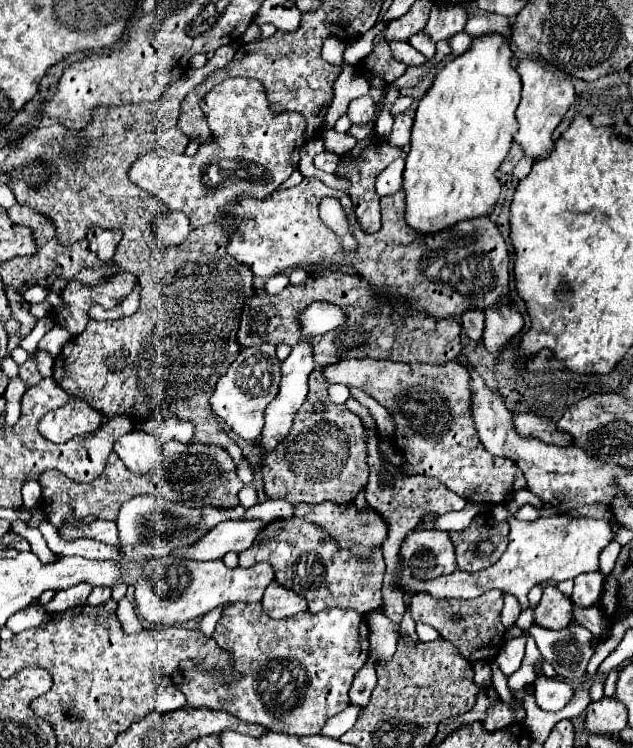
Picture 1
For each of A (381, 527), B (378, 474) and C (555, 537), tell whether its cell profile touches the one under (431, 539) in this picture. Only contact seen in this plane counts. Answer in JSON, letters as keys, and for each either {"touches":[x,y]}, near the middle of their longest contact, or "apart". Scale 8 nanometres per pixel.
{"A":"apart","B":{"touches":[400,546]},"C":{"touches":[428,578]}}

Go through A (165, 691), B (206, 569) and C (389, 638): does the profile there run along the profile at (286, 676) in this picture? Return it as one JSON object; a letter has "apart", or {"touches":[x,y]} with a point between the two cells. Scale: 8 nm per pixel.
{"A":{"touches":[179,690]},"B":{"touches":[242,602]},"C":{"touches":[368,635]}}

